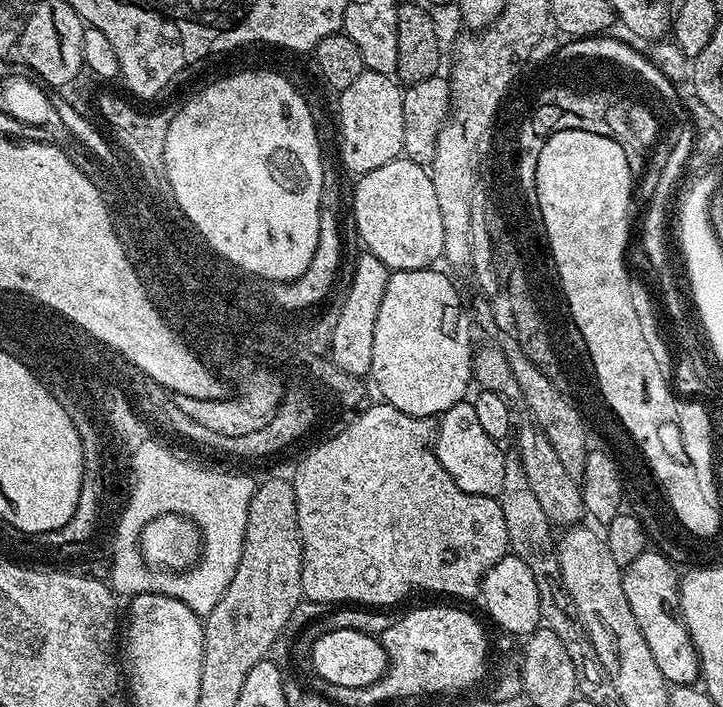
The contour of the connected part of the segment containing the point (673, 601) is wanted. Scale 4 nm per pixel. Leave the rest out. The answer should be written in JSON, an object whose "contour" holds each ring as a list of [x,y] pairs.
{"contour":[[[649,550],[638,554],[634,562],[623,569],[626,602],[638,621],[638,630],[650,646],[650,655],[662,670],[665,680],[672,686],[692,686],[701,679],[700,656],[688,633],[684,616],[680,612],[680,576],[673,561],[661,552]]]}

